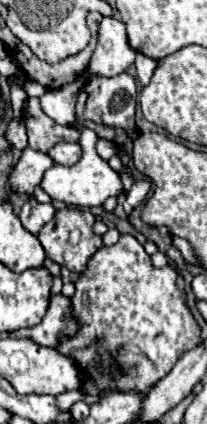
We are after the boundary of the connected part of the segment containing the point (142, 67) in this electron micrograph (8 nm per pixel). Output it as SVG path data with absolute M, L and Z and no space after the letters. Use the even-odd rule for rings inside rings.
M138 53L134 65L136 65L136 71L138 71L138 81L142 85L148 85L150 79L152 79L152 73L156 69L156 61L150 59L150 57L146 57L146 55L142 55L142 53Z

